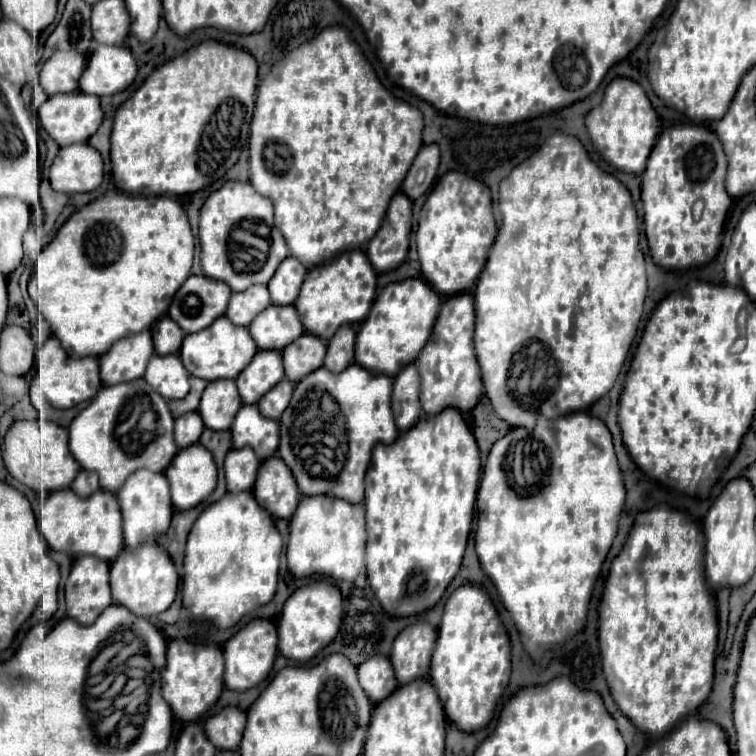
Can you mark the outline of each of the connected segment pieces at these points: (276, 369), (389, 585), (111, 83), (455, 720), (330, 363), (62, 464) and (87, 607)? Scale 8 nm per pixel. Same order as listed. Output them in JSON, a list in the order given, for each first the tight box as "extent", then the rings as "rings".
[{"extent":[235,352,285,404],"rings":[[[257,352],[255,360],[251,360],[251,364],[235,380],[243,404],[257,404],[283,376],[285,372],[279,352]]]},{"extent":[365,408,481,618],"rings":[[[445,408],[433,418],[419,420],[411,430],[385,446],[375,446],[371,466],[365,476],[365,516],[367,516],[367,580],[381,608],[395,618],[415,616],[431,610],[459,572],[469,540],[475,492],[481,476],[479,448],[465,418],[455,408]]]},{"extent":[79,44,137,96],"rings":[[[97,44],[89,54],[79,90],[93,96],[111,96],[131,86],[137,76],[137,64],[129,48]]]},{"extent":[431,584,509,732],"rings":[[[473,584],[457,588],[445,604],[437,646],[431,660],[431,684],[437,690],[451,724],[463,732],[477,732],[485,728],[493,718],[499,696],[503,696],[509,674],[509,636],[491,598]]]},{"extent":[325,326,355,372],"rings":[[[343,326],[335,336],[329,340],[325,368],[329,372],[343,372],[353,362],[353,348],[355,348],[355,328]]]},{"extent":[3,420,79,492],"rings":[[[21,420],[15,422],[5,436],[3,462],[13,478],[31,488],[33,492],[55,492],[67,488],[79,472],[79,462],[71,456],[67,448],[67,432],[47,420]]]},{"extent":[65,556,111,626],"rings":[[[79,556],[65,582],[67,616],[87,626],[97,620],[103,608],[111,606],[109,564],[95,556]]]}]

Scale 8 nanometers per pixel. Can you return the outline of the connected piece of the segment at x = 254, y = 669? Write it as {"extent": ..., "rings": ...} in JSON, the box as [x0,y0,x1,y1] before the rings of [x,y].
{"extent":[225,620,277,692],"rings":[[[253,620],[245,628],[241,628],[225,646],[225,686],[235,692],[245,692],[261,684],[275,662],[277,656],[277,628],[269,620]]]}

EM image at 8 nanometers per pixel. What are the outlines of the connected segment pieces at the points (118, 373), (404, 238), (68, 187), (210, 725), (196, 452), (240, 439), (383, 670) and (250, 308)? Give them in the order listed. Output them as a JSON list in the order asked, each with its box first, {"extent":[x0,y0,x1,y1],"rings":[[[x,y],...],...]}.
[{"extent":[99,332,153,384],"rings":[[[139,332],[139,336],[129,336],[127,340],[119,340],[111,352],[99,358],[101,380],[103,384],[121,384],[123,380],[143,378],[149,358],[153,356],[151,334]]]},{"extent":[367,192,411,272],"rings":[[[397,192],[389,204],[381,230],[367,244],[367,258],[377,272],[395,270],[407,260],[411,218],[411,200],[403,192]]]},{"extent":[49,142,103,194],"rings":[[[87,142],[61,148],[49,172],[51,188],[63,194],[93,192],[101,186],[101,180],[103,158]]]},{"extent":[205,708,245,748],"rings":[[[223,708],[217,716],[205,720],[205,734],[215,748],[239,748],[243,728],[245,714],[239,708]]]},{"extent":[165,444,217,510],"rings":[[[201,444],[181,450],[165,470],[171,484],[175,510],[189,510],[201,504],[217,486],[217,466]]]},{"extent":[231,406,279,460],"rings":[[[241,406],[231,426],[233,448],[253,448],[259,460],[275,456],[279,446],[279,424],[259,414],[257,406]]]},{"extent":[357,656,399,704],"rings":[[[373,656],[367,662],[363,662],[357,670],[359,670],[359,684],[363,686],[373,704],[383,702],[399,686],[387,656]]]},{"extent":[227,286,271,326],"rings":[[[251,286],[239,294],[231,294],[229,306],[227,306],[227,318],[235,326],[249,326],[251,320],[263,312],[271,304],[267,286]]]}]

